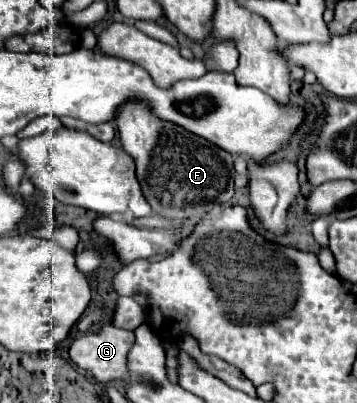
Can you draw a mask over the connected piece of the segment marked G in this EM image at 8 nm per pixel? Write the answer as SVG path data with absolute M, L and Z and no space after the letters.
M104 324L100 330L82 334L72 342L70 360L78 368L90 372L102 384L108 384L112 380L126 380L128 378L128 352L130 352L132 344L134 344L134 334L132 332L114 328L110 324Z

